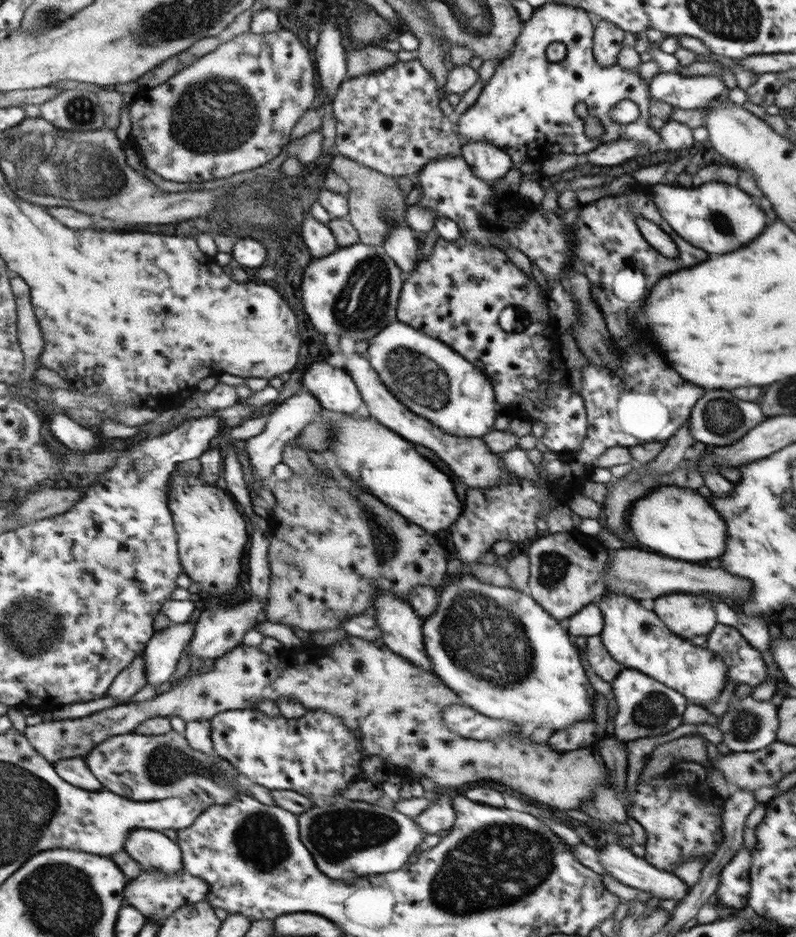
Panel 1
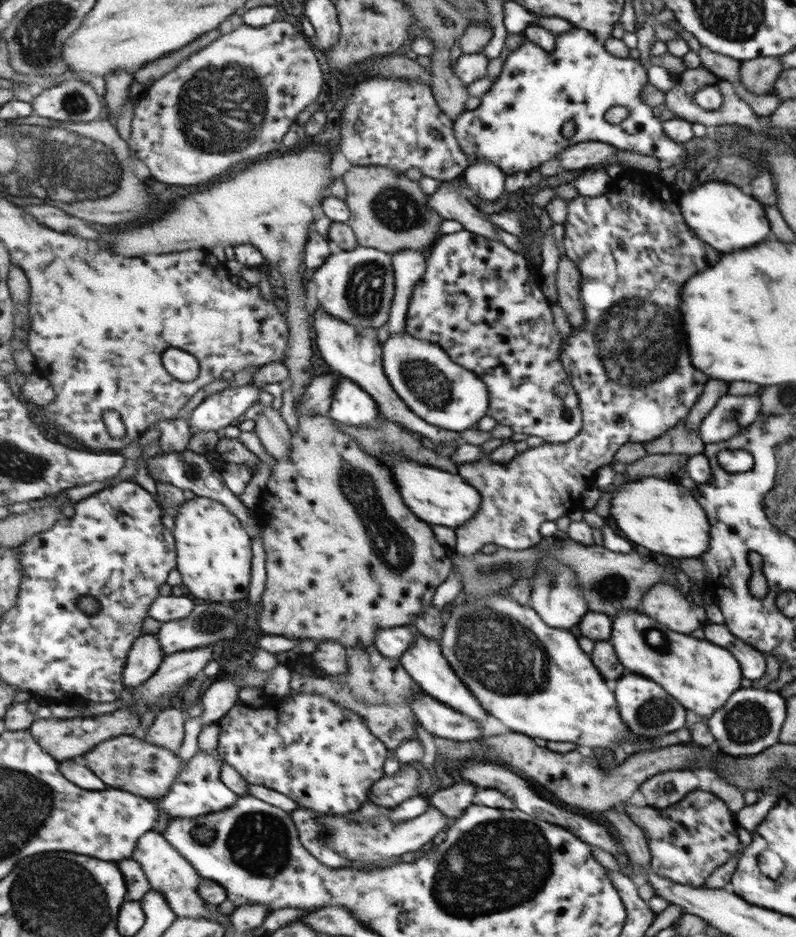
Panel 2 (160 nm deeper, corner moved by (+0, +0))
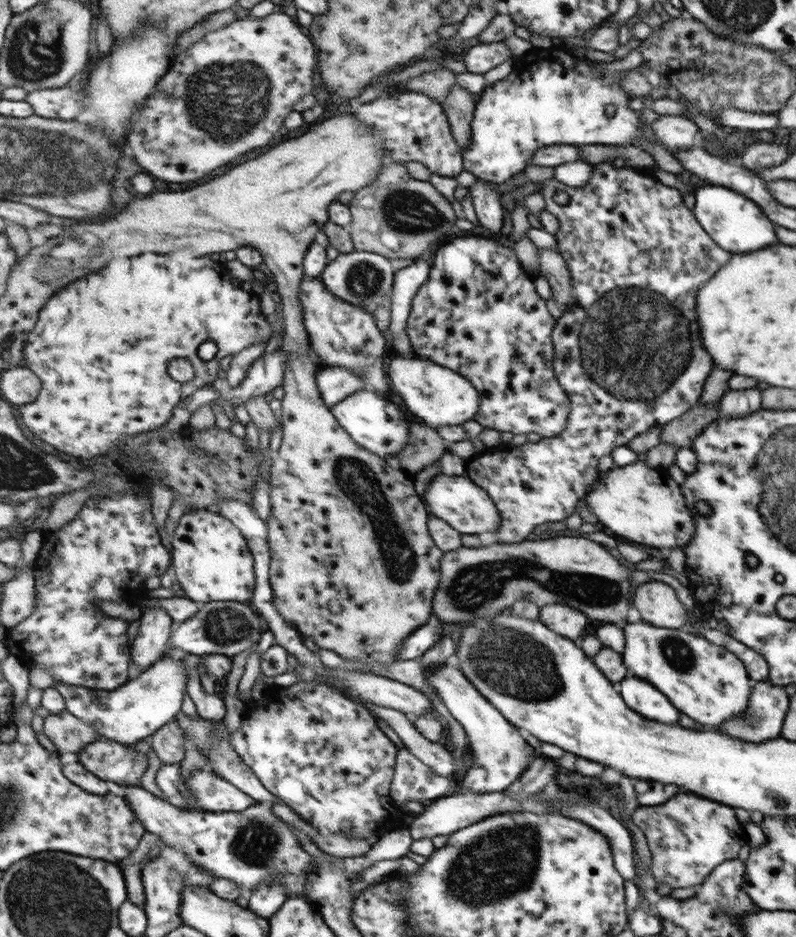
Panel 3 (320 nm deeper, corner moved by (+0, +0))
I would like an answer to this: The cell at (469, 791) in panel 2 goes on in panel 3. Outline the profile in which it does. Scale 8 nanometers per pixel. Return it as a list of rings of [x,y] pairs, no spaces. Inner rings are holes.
[[[444,663],[437,668],[428,668],[425,672],[431,686],[436,688],[447,708],[463,726],[471,746],[470,752],[476,758],[474,765],[457,780],[454,793],[504,792],[505,788],[515,784],[517,776],[521,776],[521,772],[531,766],[531,760],[541,755],[539,750],[519,734],[517,727],[479,692],[460,668],[452,668]]]

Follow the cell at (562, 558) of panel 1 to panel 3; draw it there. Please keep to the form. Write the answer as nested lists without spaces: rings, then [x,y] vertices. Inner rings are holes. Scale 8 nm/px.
[[[548,604],[540,609],[540,621],[561,636],[571,640],[580,640],[589,619],[570,606]]]

